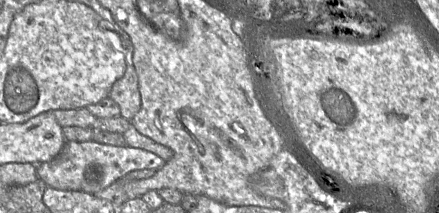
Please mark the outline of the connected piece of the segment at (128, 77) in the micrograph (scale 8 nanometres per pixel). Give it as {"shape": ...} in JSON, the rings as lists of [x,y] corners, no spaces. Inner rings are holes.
{"shape":[[[129,42],[129,49],[126,46],[125,73],[113,84],[109,93],[109,97],[119,105],[121,116],[130,121],[141,109],[141,96],[138,76],[133,65],[133,52],[133,43]]]}

